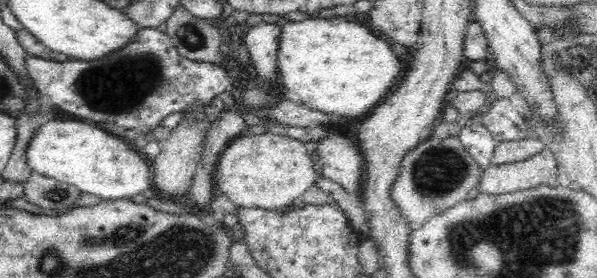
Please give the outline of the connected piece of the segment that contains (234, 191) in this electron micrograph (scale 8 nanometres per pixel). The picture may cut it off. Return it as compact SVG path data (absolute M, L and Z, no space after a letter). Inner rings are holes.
M261 133L233 138L219 156L213 178L216 191L226 194L235 207L275 210L294 205L314 184L318 173L317 160L308 153L303 141L283 134Z

